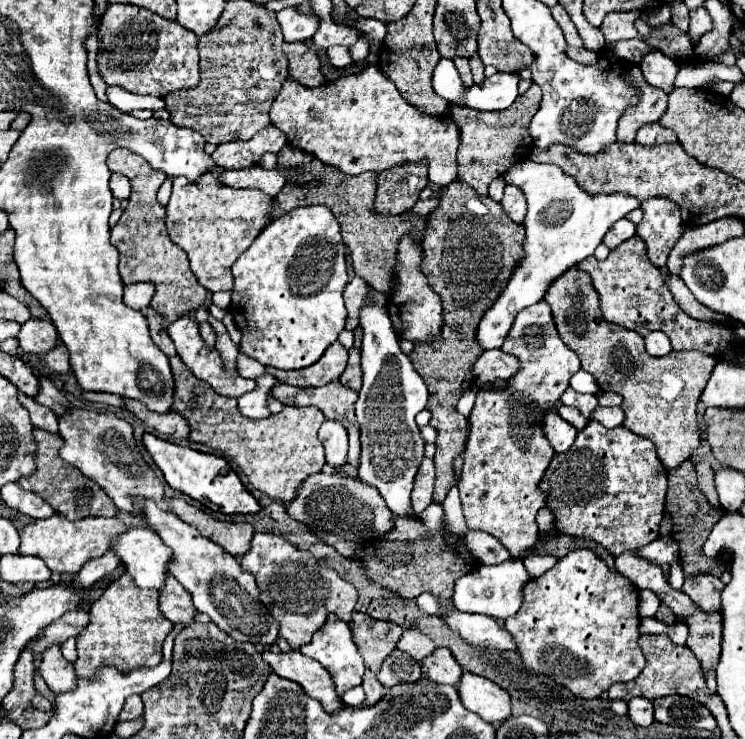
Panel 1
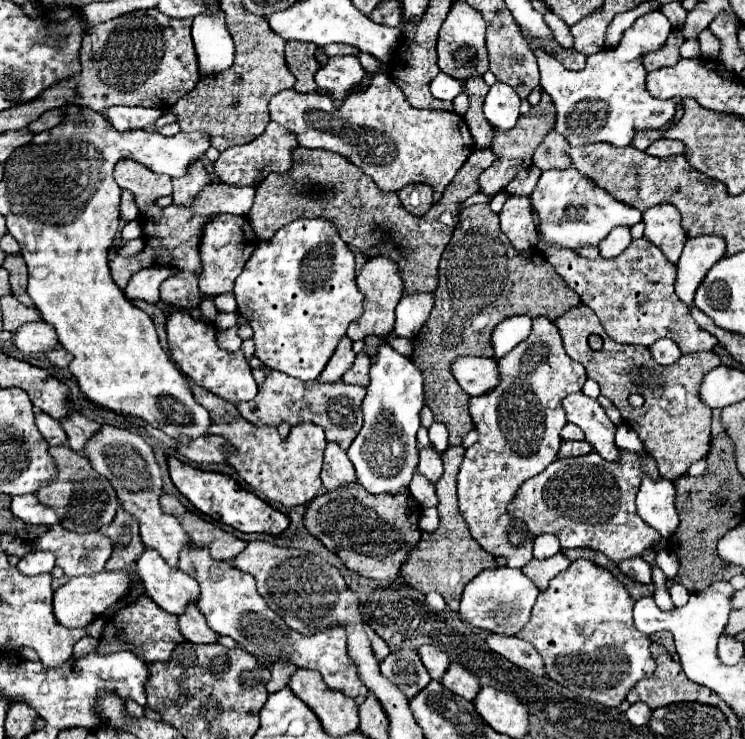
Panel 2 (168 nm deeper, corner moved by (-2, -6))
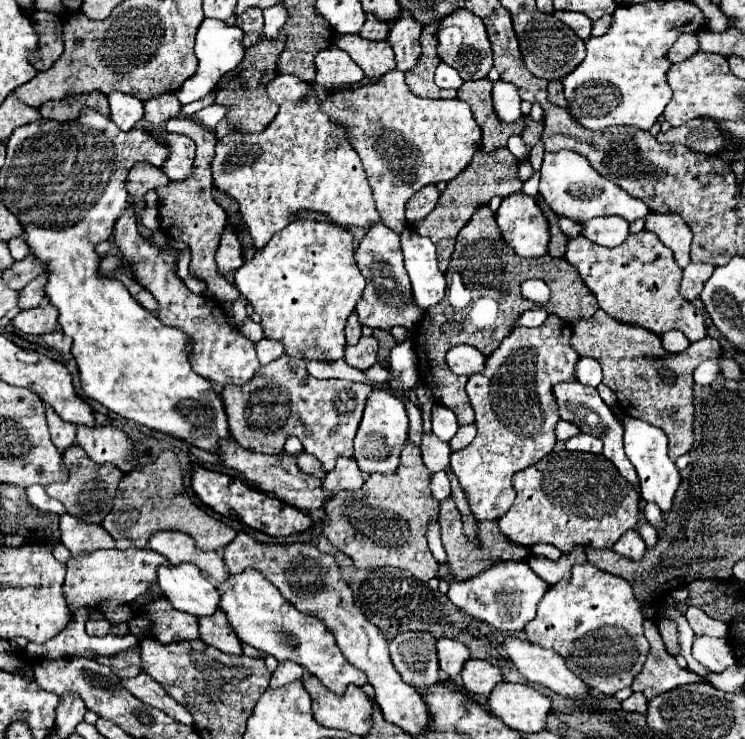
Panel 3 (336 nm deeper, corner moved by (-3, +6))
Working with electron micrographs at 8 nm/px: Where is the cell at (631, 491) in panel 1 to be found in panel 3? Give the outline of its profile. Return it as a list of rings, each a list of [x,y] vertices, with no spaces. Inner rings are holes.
[[[553,450],[535,466],[517,472],[513,488],[515,502],[497,524],[509,540],[527,548],[539,542],[555,544],[561,552],[585,544],[613,548],[639,520],[639,492],[601,454]]]

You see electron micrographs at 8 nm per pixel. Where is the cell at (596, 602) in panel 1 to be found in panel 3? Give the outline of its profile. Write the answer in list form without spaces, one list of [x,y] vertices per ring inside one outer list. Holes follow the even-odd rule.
[[[581,562],[571,568],[571,578],[561,580],[545,592],[537,606],[537,616],[525,626],[525,636],[533,644],[553,648],[569,664],[571,672],[577,672],[591,690],[613,696],[617,690],[631,686],[633,678],[641,672],[649,654],[649,642],[643,636],[641,604],[637,602],[633,588],[627,580],[599,570],[591,562]]]

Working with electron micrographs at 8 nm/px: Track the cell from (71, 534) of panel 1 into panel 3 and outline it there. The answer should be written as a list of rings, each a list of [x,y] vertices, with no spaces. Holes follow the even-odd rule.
[[[71,514],[59,518],[61,544],[71,552],[71,556],[83,556],[101,548],[115,548],[109,532],[101,524],[89,524]]]

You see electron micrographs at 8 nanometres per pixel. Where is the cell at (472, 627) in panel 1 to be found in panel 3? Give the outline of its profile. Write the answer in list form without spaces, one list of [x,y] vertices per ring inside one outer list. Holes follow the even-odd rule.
[[[507,636],[501,646],[503,646],[503,650],[507,652],[507,656],[513,660],[513,664],[519,668],[519,672],[521,672],[529,682],[547,686],[549,690],[553,690],[553,692],[557,692],[557,694],[561,694],[561,696],[577,698],[577,702],[589,694],[589,688],[583,684],[583,680],[581,680],[579,676],[575,676],[575,674],[565,666],[563,658],[557,656],[555,652],[551,652],[551,648],[541,648],[539,644],[531,644],[531,642],[527,642],[527,640],[517,638],[517,636]]]

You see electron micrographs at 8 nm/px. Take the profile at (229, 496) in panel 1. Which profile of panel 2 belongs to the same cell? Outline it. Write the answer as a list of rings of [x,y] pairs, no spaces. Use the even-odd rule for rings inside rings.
[[[168,458],[168,468],[176,488],[194,504],[196,510],[214,518],[216,522],[228,524],[240,532],[262,532],[262,534],[282,534],[288,528],[288,516],[284,516],[280,510],[272,508],[268,502],[260,500],[252,492],[240,488],[234,478],[218,472],[202,472],[198,468],[180,462],[178,458]]]

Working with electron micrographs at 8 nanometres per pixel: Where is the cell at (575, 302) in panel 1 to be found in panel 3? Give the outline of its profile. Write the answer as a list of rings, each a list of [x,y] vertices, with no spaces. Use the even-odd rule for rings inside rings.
[[[603,310],[593,314],[589,320],[571,322],[573,336],[571,346],[579,356],[595,358],[603,368],[603,384],[609,386],[619,400],[625,414],[645,420],[661,428],[669,438],[669,458],[677,460],[681,454],[693,448],[693,370],[707,358],[721,356],[721,346],[715,338],[705,336],[693,342],[685,352],[667,352],[659,336],[639,326],[629,326],[613,320]]]

